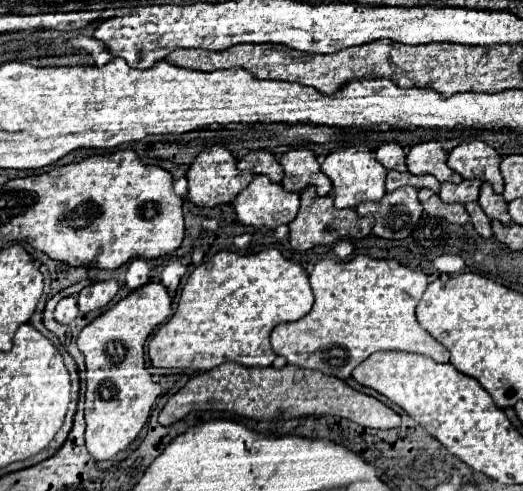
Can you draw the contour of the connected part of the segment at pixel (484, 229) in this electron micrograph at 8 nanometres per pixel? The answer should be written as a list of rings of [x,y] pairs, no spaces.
[[[470,202],[466,206],[468,214],[470,214],[470,222],[474,224],[476,232],[482,236],[482,238],[490,238],[492,236],[492,228],[490,228],[490,218],[484,214],[484,210],[480,208],[480,204],[476,202]]]

